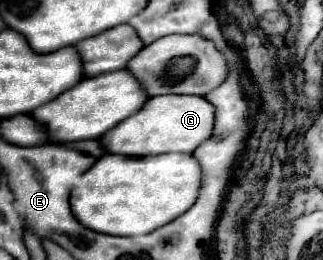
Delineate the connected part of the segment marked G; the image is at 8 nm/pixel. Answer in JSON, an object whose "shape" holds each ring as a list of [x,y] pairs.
{"shape":[[[175,95],[175,97],[151,97],[143,109],[127,121],[121,121],[115,129],[101,137],[101,145],[107,153],[121,153],[131,157],[161,155],[161,153],[191,153],[205,143],[215,125],[215,107],[205,97]]]}

